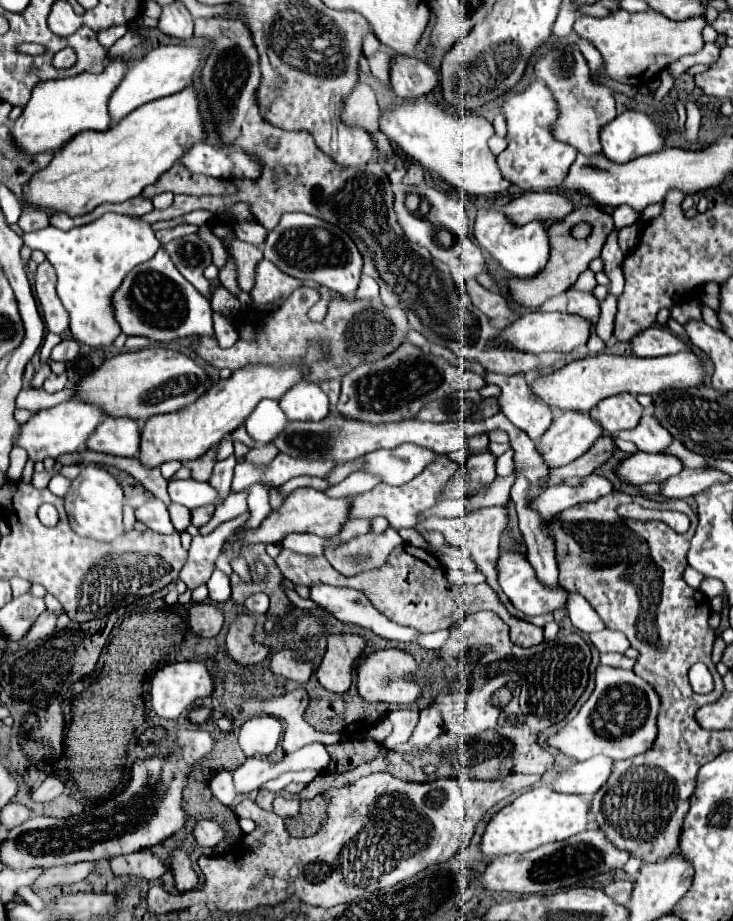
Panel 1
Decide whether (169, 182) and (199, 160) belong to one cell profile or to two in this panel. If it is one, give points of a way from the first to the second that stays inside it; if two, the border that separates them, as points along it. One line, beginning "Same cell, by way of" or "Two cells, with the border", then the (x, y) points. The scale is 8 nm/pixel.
Two cells, with the border (179, 163), (180, 165), (184, 166), (184, 169), (189, 170), (189, 172), (192, 172), (193, 174), (202, 174), (208, 177), (227, 180)

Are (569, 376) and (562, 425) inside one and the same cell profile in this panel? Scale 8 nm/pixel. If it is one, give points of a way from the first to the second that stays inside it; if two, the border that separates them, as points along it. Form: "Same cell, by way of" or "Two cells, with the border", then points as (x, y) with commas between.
Two cells, with the border (557, 412), (572, 410), (583, 414), (590, 413)

